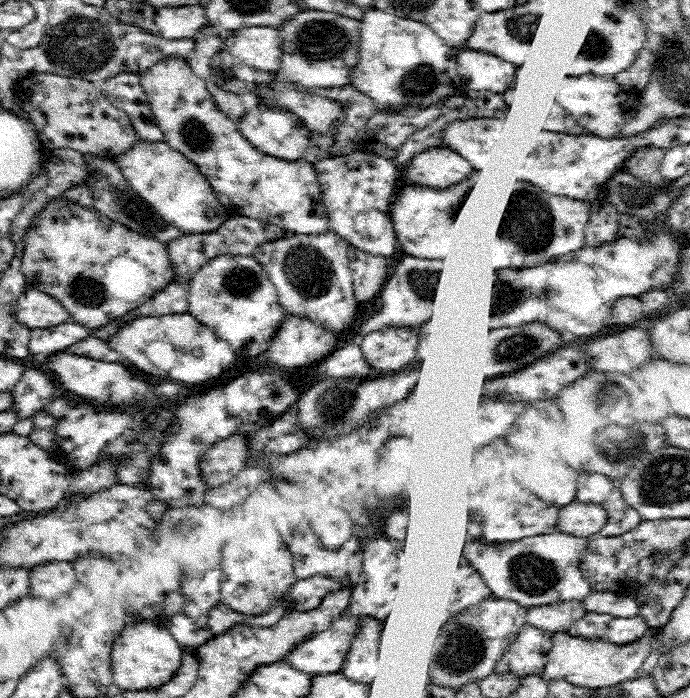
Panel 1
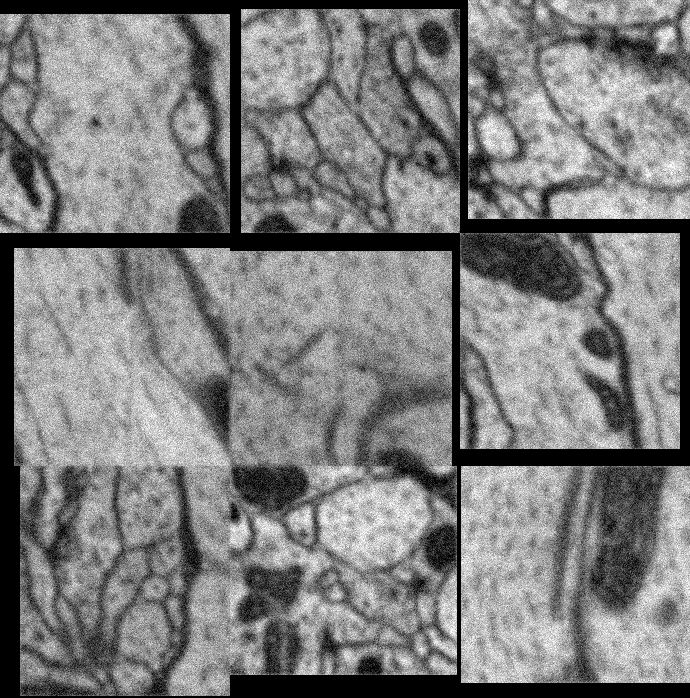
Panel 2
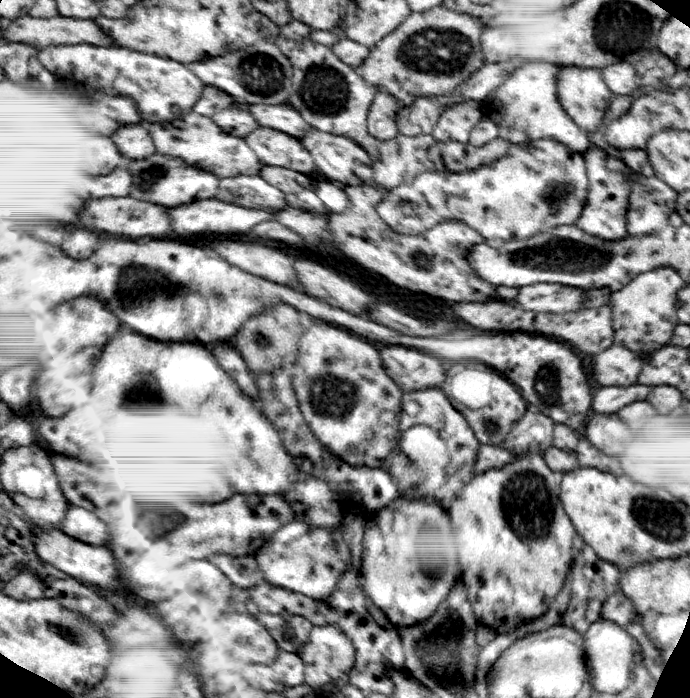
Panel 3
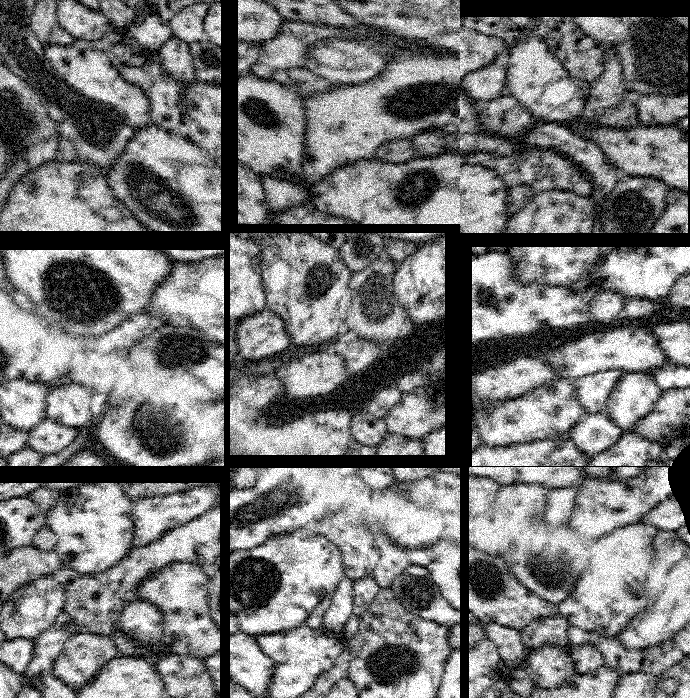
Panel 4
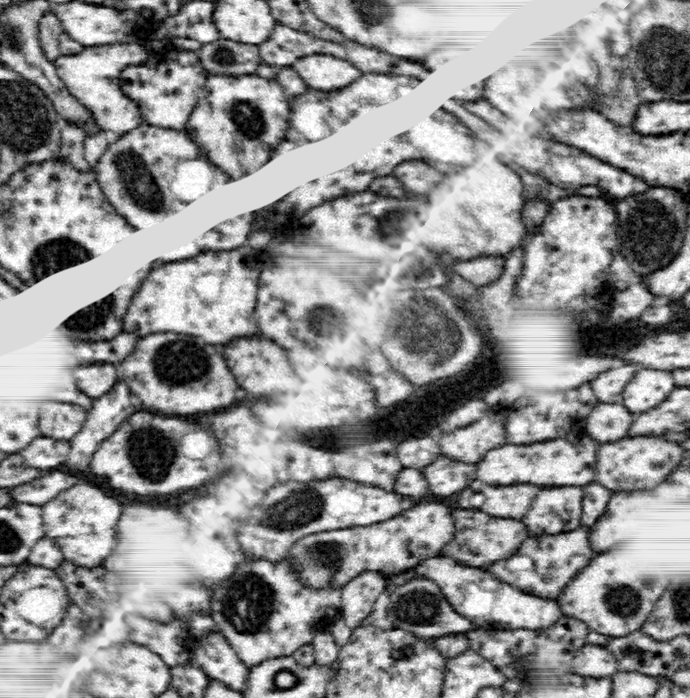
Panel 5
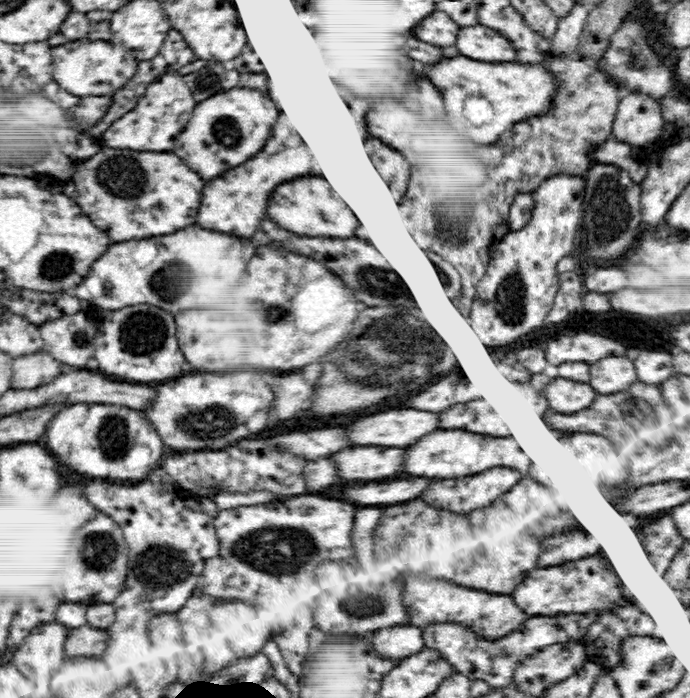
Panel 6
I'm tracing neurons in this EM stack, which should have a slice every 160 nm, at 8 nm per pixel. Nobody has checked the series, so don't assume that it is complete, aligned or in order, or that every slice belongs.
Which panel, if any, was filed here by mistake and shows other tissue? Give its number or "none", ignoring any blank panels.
2

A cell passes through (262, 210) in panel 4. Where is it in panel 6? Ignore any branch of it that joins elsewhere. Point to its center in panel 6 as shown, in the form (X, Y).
(131, 194)

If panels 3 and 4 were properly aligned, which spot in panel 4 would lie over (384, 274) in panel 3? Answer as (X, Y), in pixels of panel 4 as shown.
(315, 414)

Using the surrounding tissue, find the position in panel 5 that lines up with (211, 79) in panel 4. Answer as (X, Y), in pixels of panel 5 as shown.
(230, 78)

